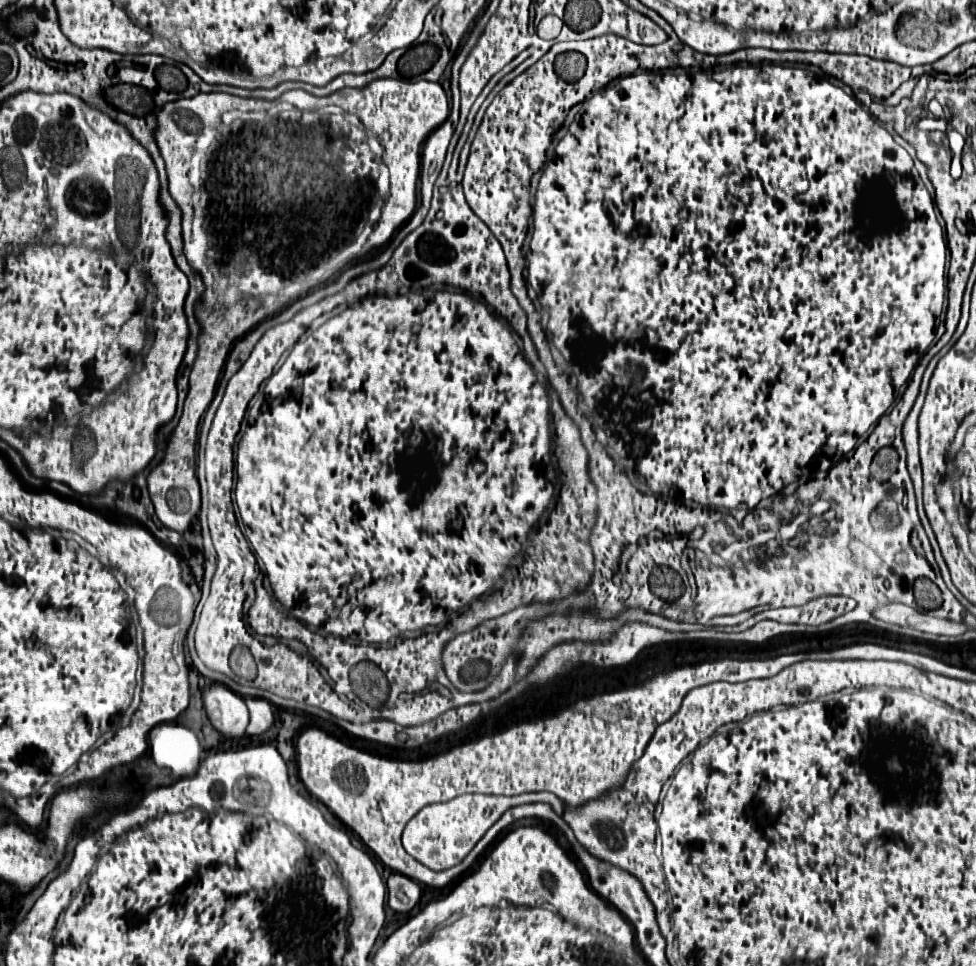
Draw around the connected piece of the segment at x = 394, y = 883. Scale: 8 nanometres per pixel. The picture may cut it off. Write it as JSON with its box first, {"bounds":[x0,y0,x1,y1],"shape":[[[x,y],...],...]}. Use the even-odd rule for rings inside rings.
{"bounds":[386,874,420,912],"shape":[[[390,874],[386,886],[388,886],[388,906],[394,912],[410,912],[420,900],[418,884],[408,876]]]}

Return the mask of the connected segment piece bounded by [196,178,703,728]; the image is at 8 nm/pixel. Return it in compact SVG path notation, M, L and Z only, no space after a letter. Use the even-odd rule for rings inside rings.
M447 178L447 185L446 185L446 186L443 186L443 187L441 187L441 188L438 188L438 192L439 192L439 193L440 193L440 201L439 201L439 205L440 205L440 210L439 210L439 211L438 211L438 212L437 212L437 214L436 214L436 216L434 216L434 214L430 214L430 216L428 216L428 218L426 218L426 220L424 220L424 222L422 222L422 224L420 224L420 226L418 226L418 228L416 228L416 230L414 230L414 232L412 232L412 234L408 234L408 236L406 236L406 238L404 238L404 240L402 240L402 244L400 244L400 246L398 246L398 252L396 252L396 250L394 250L394 254L392 254L392 258L390 258L390 262L388 262L388 264L386 264L386 266L384 266L384 268L380 268L380 270L374 270L374 272L366 272L366 274L362 274L362 276L358 276L358 278L354 278L354 280L352 280L352 282L350 282L350 284L348 284L348 286L346 286L346 288L344 288L344 290L342 290L342 292L338 292L338 294L334 294L334 296L328 296L328 298L324 298L324 300L320 300L320 302L316 302L316 304L312 304L312 306L308 306L308 308L302 308L302 310L300 310L300 312L298 312L298 314L296 314L296 316L294 316L294 318L292 318L292 320L288 320L288 322L284 322L284 324L278 324L278 326L274 326L274 328L270 328L270 330L266 330L266 332L264 332L264 336L262 336L262 338L260 338L260 340L258 340L258 344L256 344L256 346L254 346L254 350L252 350L252 354L250 354L250 360L246 360L246 364L244 364L244 366L242 366L242 368L240 368L240 370L238 370L238 372L236 372L236 373L235 373L235 374L234 374L234 375L233 375L233 376L232 376L232 377L231 377L231 379L230 379L230 380L229 380L229 382L228 382L228 388L226 388L226 394L224 394L224 400L222 400L222 401L221 401L221 404L220 404L220 408L218 408L218 412L216 412L216 416L214 416L214 422L212 422L212 428L210 428L210 434L208 434L208 442L206 442L206 480L208 480L208 500L210 500L210 508L208 508L208 524L210 524L210 534L212 534L212 542L214 542L214 548L216 548L216 552L218 552L218 568L216 568L216 574L214 574L214 576L213 576L213 578L212 578L212 581L211 581L211 586L210 586L210 596L208 596L208 600L206 600L206 604L204 604L204 608L202 608L202 614L200 614L200 620L198 620L198 628L196 628L196 652L198 652L198 656L200 656L200 660L202 660L202 662L204 662L204 664L206 664L206 666L208 666L208 668L210 668L210 670L216 670L216 672L230 672L230 668L226 668L226 656L230 656L230 648L234 648L234 644L246 644L246 648L254 648L254 660L258 660L258 678L256 678L256 680L254 680L254 682L250 682L250 686L256 686L256 688L262 688L262 690L268 690L268 692L272 692L272 694L276 694L276 696L282 696L282 698L290 698L290 700L296 700L296 702L304 702L304 704L310 704L310 706L316 706L316 708L322 708L322 710L326 710L326 712L328 712L328 714L332 714L332 716L336 716L336 718L342 718L342 720L348 720L348 722L354 722L354 724L362 724L362 722L370 722L370 720L390 720L390 722L396 722L396 724L402 724L402 726L406 726L406 728L408 728L408 726L418 726L418 724L424 724L424 722L430 722L430 720L434 720L434 718L438 718L438 716L440 716L440 714L444 714L444 712L446 712L446 710L452 710L452 708L458 708L458 706L466 706L466 704L478 704L478 702L488 702L488 700L492 700L492 699L494 699L494 698L496 698L496 697L498 697L498 696L500 696L500 694L501 694L501 693L503 693L503 692L504 692L504 691L506 691L506 690L507 690L507 689L508 689L508 688L509 688L509 687L510 687L510 686L511 686L511 685L512 685L512 684L513 684L513 683L515 683L515 682L518 682L518 680L522 680L522 678L524 678L524 676L528 676L528 674L530 674L530 672L532 672L532 670L534 670L534 668L536 668L536 666L538 666L538 662L540 662L540 660L542 660L542 658L544 658L544 654L546 654L546 652L548 652L548 650L550 650L550 648L552 648L552 646L558 646L558 644L562 644L562 642L574 642L574 640L582 640L582 642L594 642L594 640L596 640L596 642L604 642L604 640L606 640L606 642L608 642L608 640L610 640L610 636L614 636L614 634L616 634L616 632L618 632L618 630L620 630L620 628L622 628L622 626L626 626L626 624L632 624L632 622L638 622L638 621L639 621L639 622L644 622L644 623L647 623L647 624L652 624L652 626L658 626L658 628L662 628L662 630L670 630L670 632L692 632L692 630L702 630L702 629L703 629L703 626L700 626L700 624L699 624L699 623L684 623L684 622L674 622L674 620L668 620L668 618L662 618L662 616L654 616L654 614L651 614L651 613L649 613L649 612L647 612L647 611L645 611L645 610L642 610L642 609L640 609L640 608L631 608L631 609L628 609L628 612L624 612L624 614L622 614L622 616L618 616L618 618L616 618L616 620L608 620L608 622L602 622L602 620L594 620L594 616L558 616L558 614L552 614L552 616L546 616L546 618L542 618L542 620L536 620L536 622L534 622L534 624L530 624L530 626L528 626L528 630L526 630L526 632L524 632L524 634L522 634L522 638L520 638L520 642L518 642L518 652L514 652L514 655L512 655L512 654L511 654L511 655L510 655L510 656L509 656L509 657L508 657L508 658L507 658L507 659L506 659L506 662L505 662L505 664L504 664L504 666L503 666L503 669L501 669L501 671L500 671L500 672L499 672L499 674L498 674L498 676L496 676L496 678L495 678L495 679L494 679L494 682L492 682L492 686L490 686L490 688L486 688L486 690L482 690L482 692L474 692L474 694L464 694L464 692L460 692L460 690L456 690L456 688L454 688L454 686L452 686L452 682L450 682L450 680L448 680L448 678L446 678L446 674L444 674L444 670L442 670L442 668L440 668L440 664L442 664L442 650L444 650L444 646L446 646L446 644L448 644L448 642L450 642L450 640L452 640L452 638L456 638L456 636L458 636L458 634L462 634L462 632L466 632L466 630L474 630L474 628L476 628L476 626L480 626L480 624L482 624L482 622L486 622L486 620L490 620L490 618L498 618L498 616L502 616L502 614L506 614L506 612L512 612L512 610L514 610L514 608L518 608L518 606L526 606L526 604L538 604L538 602L540 602L540 604L546 604L546 602L556 602L556 600L562 600L562 598L568 598L568 596L572 596L572 594L576 594L576 592L580 592L580 590L582 590L582 588L584 588L584 586L586 586L586 584L588 584L588 582L590 582L590 578L592 578L592 574L594 574L594 552L592 552L592 548L590 548L590 532L592 532L592 528L594 528L594 524L596 524L596 518L598 518L598 492L596 492L596 488L594 488L594 484L592 484L592 480L590 480L590 474L588 474L588 452L586 452L586 448L584 448L584 444L582 444L582 438L580 438L580 430L578 430L578 426L576 426L576 424L574 424L574 420L572 420L572 418L570 418L570 416L568 416L568 414L566 414L566 412L564 412L564 409L563 409L563 407L562 407L562 405L561 405L561 403L560 403L560 400L559 400L559 396L558 396L558 394L557 394L557 393L556 393L556 392L555 392L555 391L553 391L553 390L551 390L551 389L549 389L549 388L548 388L548 392L546 392L546 386L544 386L544 384L542 384L542 382L538 382L538 378L546 378L546 372L545 372L545 368L544 368L544 366L543 366L543 365L542 365L542 363L541 363L541 362L540 362L540 360L539 360L539 358L538 358L538 355L537 355L537 350L536 350L536 348L535 348L535 345L534 345L534 343L533 343L533 341L532 341L532 339L531 339L531 337L530 337L530 335L529 335L529 333L528 333L528 330L527 330L527 316L526 316L526 313L525 313L525 312L524 312L524 310L522 310L522 308L520 308L520 304L518 304L518 300L516 300L516 296L514 296L514 294L512 294L512 290L510 290L510 272L508 272L508 266L506 266L506 256L504 256L504 252L502 252L502 246L500 246L500 242L498 242L498 240L496 240L496 236L494 236L494 234L492 234L492 232L490 232L490 228L488 228L488 226L486 226L486 224L484 224L484 222L482 222L482 220L480 220L480 218L478 218L478 216L476 216L476 214L474 214L474 212L472 212L472 208L470 208L470 206L468 206L468 204L454 204L454 206L452 206L452 212L450 212L450 210L446 210L446 206L442 206L442 201L445 201L445 200L444 200L444 198L445 198L445 197L444 197L444 195L461 195L461 192L460 192L460 191L459 191L459 190L458 190L458 189L459 189L459 188L458 188L458 184L457 184L457 183L456 183L456 181L457 181L457 180L456 180L456 179L455 179L455 181L454 181L454 182L451 182L451 183L450 183L450 182L449 182L449 181L448 181L448 178ZM400 288L406 288L406 290L408 290L408 292L406 292L406 294L398 294L398 290L400 290ZM336 306L338 306L338 307L343 307L343 308L344 308L344 310L342 310L342 312L341 312L341 309L340 309L340 314L336 314L336 316L332 316L332 318L328 318L328 320L326 320L326 322L324 322L324 324L322 324L322 325L320 325L320 324L319 324L319 325L318 325L318 323L317 323L317 324L316 324L316 323L315 323L315 321L314 321L314 324L313 324L313 326L312 326L312 325L311 325L311 326L308 326L308 324L310 324L310 322L312 322L312 320L316 320L316 318L318 318L318 316L326 316L326 315L328 315L328 313L329 313L329 314L330 314L330 312L331 312L331 311L332 311L332 308L335 308L335 309L336 309ZM506 320L507 320L507 321L509 321L509 322L508 322L508 324L510 324L510 326L512 326L512 328L514 328L514 330L516 330L516 332L518 332L518 335L519 335L519 336L520 336L520 337L521 337L521 338L522 338L522 340L523 340L523 343L524 343L524 347L523 347L523 353L524 353L524 354L522 354L522 352L520 352L520 348L518 348L518 346L516 346L516 342L514 342L514 336L512 336L512 330L510 330L510 328L508 328L508 324L506 324ZM295 346L300 346L300 356L298 356L298 354L296 354L296 350L293 350L293 348L294 348L294 347L295 347ZM270 372L272 372L272 375L271 375L271 376L272 376L272 380L274 380L274 382L272 382L272 380L270 380L270 384L268 384L268 386L270 386L270 388L268 388L268 394L266 394L266 398L264 398L264 408L266 408L266 412L262 412L262 414L264 414L264 416L262 416L262 420L264 420L264 422L256 422L256 424L254 424L254 430L252 430L252 432L254 432L254 434L250 434L250 436L242 436L242 438L240 438L240 442L238 442L238 452L236 452L236 451L234 451L234 450L235 450L235 449L234 449L234 438L236 438L236 434L238 434L238 433L239 433L239 431L240 431L240 422L242 422L242 416L244 416L244 412L246 412L246 406L248 406L248 402L250 402L250 400L252 400L252 399L253 399L253 398L254 398L254 397L255 397L255 396L256 396L256 395L258 395L258 394L260 394L260 392L258 392L258 391L257 391L257 393L256 393L256 390L258 390L258 386L259 386L259 388L260 388L260 387L261 387L261 386L262 386L262 387L264 387L264 386L265 386L265 384L266 384L266 381L267 381L267 380L266 380L266 376L270 376ZM552 444L554 444L554 445L555 445L555 446L554 446L554 455L555 455L555 457L556 457L556 458L558 458L558 464L560 464L560 472L562 472L562 480L564 480L564 486L562 486L562 490L560 490L560 496L558 496L558 504L556 504L556 508L554 508L554 512L552 512L552 514L550 514L550 520L548 520L548 522L546 522L546 524L542 524L542 526L540 526L540 528L538 528L538 534L536 534L536 532L534 532L534 528L536 528L536 524L538 524L538 522L540 522L540 518L542 518L542 514L544 514L544 512L546 512L546 510L548 510L548 506L550 506L550 502L552 502L552 498L554 498L554 496L556 496L556 492L558 492L558 488L560 488L560 472L558 472L558 468L556 468L556 462L554 462L554 458L552 458ZM529 538L530 538L530 546L528 546L528 550L526 550L526 562L524 562L524 564L520 564L520 566L516 566L516 570L514 570L514 576L512 576L512 574L510 574L510 578L504 578L504 574L506 574L506 572L508 572L508 570L509 570L509 569L510 569L510 568L511 568L511 567L512 567L512 566L513 566L513 565L514 565L514 560L516 560L516 559L517 559L517 558L518 558L518 557L520 557L520 556L521 556L521 555L522 555L522 554L523 554L523 553L524 553L524 548L523 548L523 546L522 546L522 544L521 544L521 540L529 540ZM264 566L266 566L266 576L268 576L268 580L270 580L270 586L272 586L272 592L274 592L274 596L276 596L276 600L278 600L278 602L280 602L280 604L282 604L282 606L284 606L284 608L286 608L286 610L288 610L288 614L290 614L290 616L294 616L294 618L297 618L297 619L298 619L298 620L299 620L299 621L301 621L301 622L304 622L304 623L305 623L305 624L306 624L306 625L308 625L308 626L311 626L311 627L315 627L315 628L319 628L319 629L320 629L320 628L322 628L322 630L324 630L324 634L326 634L326 636L320 636L320 634L316 634L316 632L312 632L312 630L308 630L308 628L306 628L306 634L304 634L304 626L302 626L302 624L300 624L300 622L296 622L296 620L292 620L292 622L294 622L294 624L288 624L288 616L286 616L286 614L284 614L284 612L282 612L282 622L278 622L278 618L276 618L276 628L278 628L278 630L280 630L280 632L272 632L272 630L274 630L274 608L272 608L272 616L270 616L270 618L262 618L262 626L260 626L260 628L256 628L256 632L262 632L262 630L268 630L268 632L270 632L270 634L264 634L264 636L274 636L274 638L284 638L284 640L290 640L290 638L294 638L294 640L300 640L300 642L302 642L302 644L304 644L304 646L308 646L308 654L310 654L310 656L312 656L312 658L314 658L314 660L316 660L316 662L318 662L318 664L320 664L320 666L322 666L322 668L326 668L326 672L328 672L328 678L330 678L330 680L332 680L332 684L328 684L328 682L326 682L326 678L324 678L324 676L322 676L322 674L320 674L320 670L318 670L318 668L316 668L316 666L314 666L314 662L312 662L312 660L310 660L310 658L308 658L308 656L304 656L304 658L302 658L302 656L298 656L298 654L296 654L296 652L292 652L292 650L290 650L290 648L288 648L288 646L284 646L284 644L276 644L276 646L270 646L270 648L266 648L266 646L264 646L264 642L260 642L260 640L256 640L256 638L254 638L254 636L250 636L250 634L248 634L248 630L246 630L246 624L244 624L244 622L242 622L242 604L244 604L244 598L246 598L246 594L245 594L245 592L244 592L244 589L243 589L243 584L246 584L246 580L254 580L254 574L256 574L256 577L255 577L255 579L256 579L256 578L257 578L257 577L258 577L258 576L259 576L259 574L260 574L260 573L261 573L261 572L263 572L263 574L264 574L264 576L265 576L265 572L264 572ZM424 626L442 626L442 628L440 628L440 630L438 630L438 632L434 632L434 634L422 634L422 636L418 636L418 638L414 638L414 640L396 640L396 642L394 642L394 646L390 646L390 648L384 648L384 646L382 646L382 644L388 644L388 642L390 642L390 640L394 640L394 638L400 638L400 634L402 634L402 632L406 632L406 630L422 630L422 628L424 628ZM346 638L354 638L354 640L358 640L358 642L354 642L354 644L352 644L352 642L346 642ZM362 660L370 660L370 662L374 662L374 664L376 664L376 666L380 666L380 670L382 670L382 672L384 672L384 674L386 674L386 678L388 678L388 682L390 682L390 698L388 698L388 702L386 702L386 704L384 704L384 706L382 706L382 708L376 708L376 710L374 710L374 708L370 708L370 706L366 706L366 704L364 704L364 702L360 702L360 700L358 700L358 698L356 698L356 696L354 696L354 692L352 692L352 688L350 688L350 680L348 680L348 672L350 672L350 668L352 668L352 666L354 666L354 664L358 664L358 662L362 662Z

